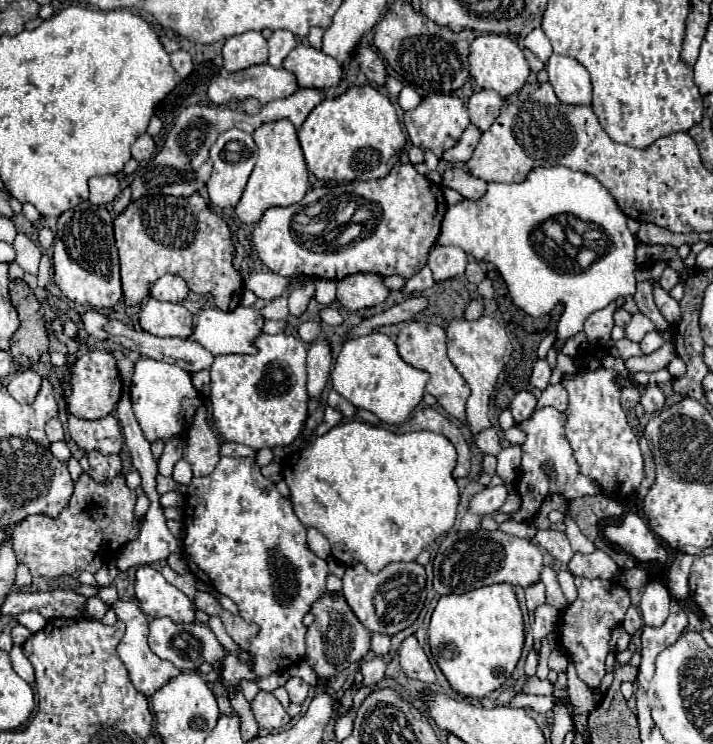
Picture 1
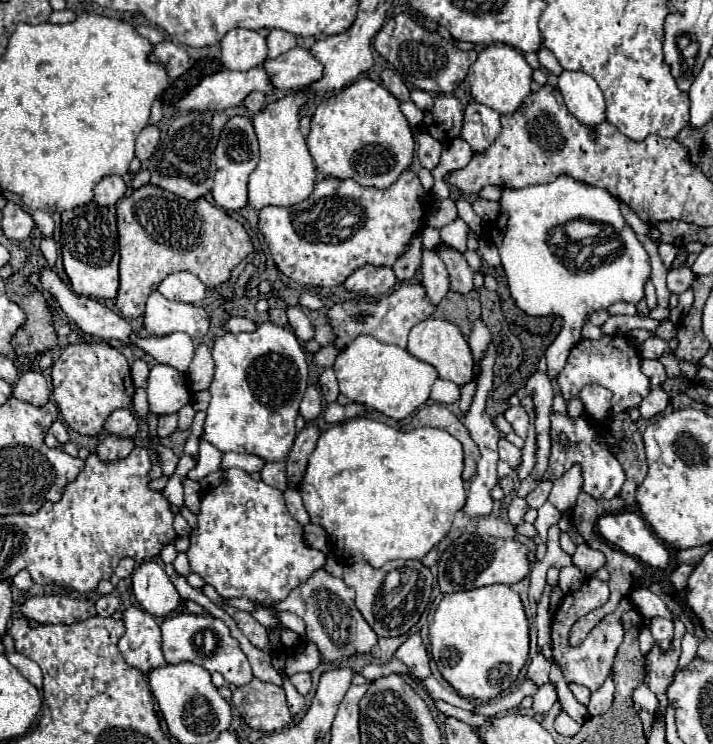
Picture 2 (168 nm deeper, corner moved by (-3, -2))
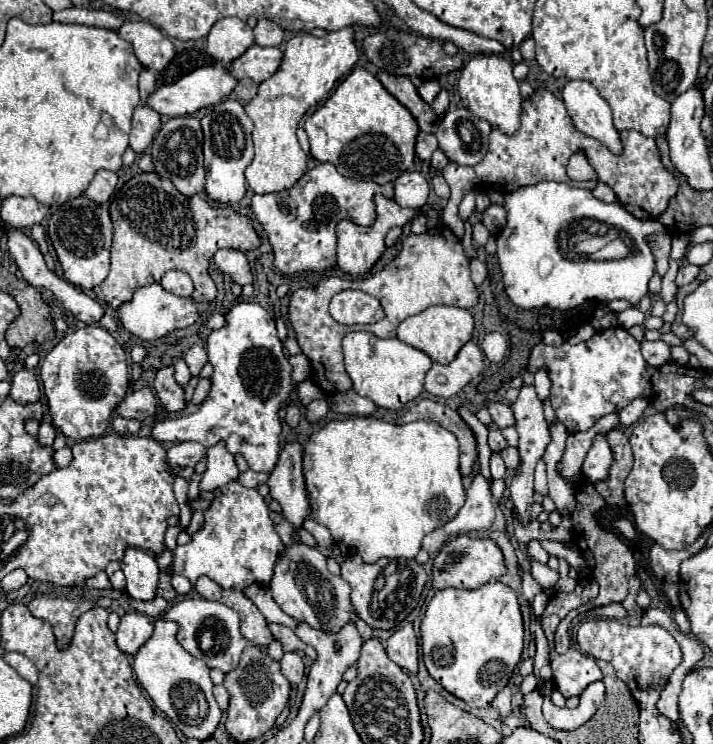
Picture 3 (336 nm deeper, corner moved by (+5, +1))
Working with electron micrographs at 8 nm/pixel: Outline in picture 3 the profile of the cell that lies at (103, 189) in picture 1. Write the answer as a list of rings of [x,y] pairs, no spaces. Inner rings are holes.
[[[99,170],[91,180],[89,188],[85,190],[85,196],[97,204],[103,204],[111,198],[111,194],[115,192],[115,186],[117,186],[117,174],[111,170]]]

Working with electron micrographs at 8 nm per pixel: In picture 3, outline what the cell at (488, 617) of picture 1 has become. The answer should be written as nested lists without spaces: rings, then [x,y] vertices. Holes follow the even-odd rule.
[[[491,580],[475,590],[445,588],[435,592],[421,622],[421,650],[429,674],[471,706],[489,706],[521,660],[524,625],[517,594]]]

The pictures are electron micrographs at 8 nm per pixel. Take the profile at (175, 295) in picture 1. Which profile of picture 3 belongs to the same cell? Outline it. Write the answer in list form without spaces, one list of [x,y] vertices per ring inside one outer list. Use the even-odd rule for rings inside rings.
[[[169,270],[163,278],[161,278],[161,286],[167,290],[167,292],[173,292],[177,296],[183,296],[183,298],[189,298],[195,290],[193,286],[193,280],[189,274],[181,272],[181,270]]]

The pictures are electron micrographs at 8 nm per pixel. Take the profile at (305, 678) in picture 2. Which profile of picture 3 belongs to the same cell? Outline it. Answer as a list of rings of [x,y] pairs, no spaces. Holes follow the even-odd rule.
[[[287,652],[281,658],[281,674],[289,680],[289,684],[299,684],[303,680],[303,660],[297,652]]]

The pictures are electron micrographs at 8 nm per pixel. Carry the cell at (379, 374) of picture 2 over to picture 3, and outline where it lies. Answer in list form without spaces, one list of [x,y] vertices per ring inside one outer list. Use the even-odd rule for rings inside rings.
[[[349,332],[343,338],[345,370],[359,396],[371,398],[379,408],[399,410],[423,392],[425,374],[431,368],[431,358],[397,338],[377,338],[369,332]]]

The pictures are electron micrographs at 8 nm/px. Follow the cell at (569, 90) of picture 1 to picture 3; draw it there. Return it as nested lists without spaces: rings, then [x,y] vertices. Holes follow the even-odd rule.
[[[569,80],[563,88],[565,108],[577,130],[603,142],[611,152],[621,152],[619,132],[611,120],[611,108],[587,80]]]

